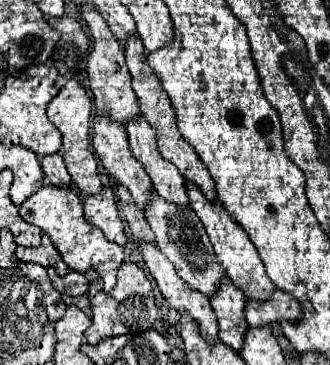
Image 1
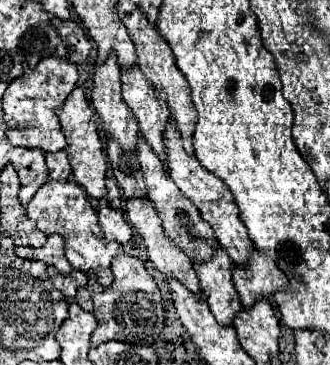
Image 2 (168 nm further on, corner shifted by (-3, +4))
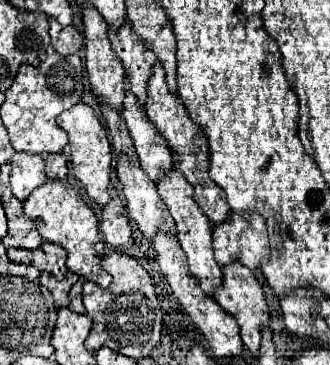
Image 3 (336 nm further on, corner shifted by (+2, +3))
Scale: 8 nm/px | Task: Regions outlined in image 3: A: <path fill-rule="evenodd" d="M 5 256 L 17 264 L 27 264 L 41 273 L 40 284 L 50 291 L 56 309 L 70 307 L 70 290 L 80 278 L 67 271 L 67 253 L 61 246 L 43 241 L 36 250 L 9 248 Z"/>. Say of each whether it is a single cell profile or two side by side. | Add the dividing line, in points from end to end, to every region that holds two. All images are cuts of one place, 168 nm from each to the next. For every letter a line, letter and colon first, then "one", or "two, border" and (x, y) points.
A: two, border (67, 271), (60, 279), (47, 271), (40, 272)

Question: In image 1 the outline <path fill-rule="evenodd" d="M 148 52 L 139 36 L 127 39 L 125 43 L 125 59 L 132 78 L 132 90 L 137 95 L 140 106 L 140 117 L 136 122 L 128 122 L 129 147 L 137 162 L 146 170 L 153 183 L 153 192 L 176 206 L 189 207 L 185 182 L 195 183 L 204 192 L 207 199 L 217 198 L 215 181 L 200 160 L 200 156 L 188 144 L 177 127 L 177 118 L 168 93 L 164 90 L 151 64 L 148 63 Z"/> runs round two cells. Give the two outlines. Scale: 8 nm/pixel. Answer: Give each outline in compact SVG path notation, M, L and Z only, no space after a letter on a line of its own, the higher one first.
M139 36L127 39L125 43L125 59L132 78L132 90L137 95L137 103L140 106L140 114L148 120L149 126L157 131L157 150L160 151L164 159L168 159L180 170L180 174L187 182L195 183L195 186L204 192L207 199L217 198L215 181L210 176L210 172L200 160L200 156L188 144L177 127L177 118L168 93L164 90L162 82L159 80L151 64L148 63L148 52L146 52L143 42Z
M142 114L136 122L128 122L129 147L137 162L146 170L153 183L153 192L176 206L189 207L185 180L173 163L157 150L157 131Z

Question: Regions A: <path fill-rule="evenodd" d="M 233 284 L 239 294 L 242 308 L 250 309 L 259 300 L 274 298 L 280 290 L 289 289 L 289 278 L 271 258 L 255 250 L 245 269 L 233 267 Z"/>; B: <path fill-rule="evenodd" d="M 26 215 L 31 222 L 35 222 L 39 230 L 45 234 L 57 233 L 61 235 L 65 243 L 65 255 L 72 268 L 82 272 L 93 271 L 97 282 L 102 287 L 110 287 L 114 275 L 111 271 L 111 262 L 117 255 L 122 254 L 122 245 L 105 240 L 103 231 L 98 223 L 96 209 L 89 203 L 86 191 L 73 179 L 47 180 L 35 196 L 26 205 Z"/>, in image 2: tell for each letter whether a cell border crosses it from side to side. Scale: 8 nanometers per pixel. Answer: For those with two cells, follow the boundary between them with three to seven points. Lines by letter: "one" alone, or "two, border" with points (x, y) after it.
A: one
B: one

